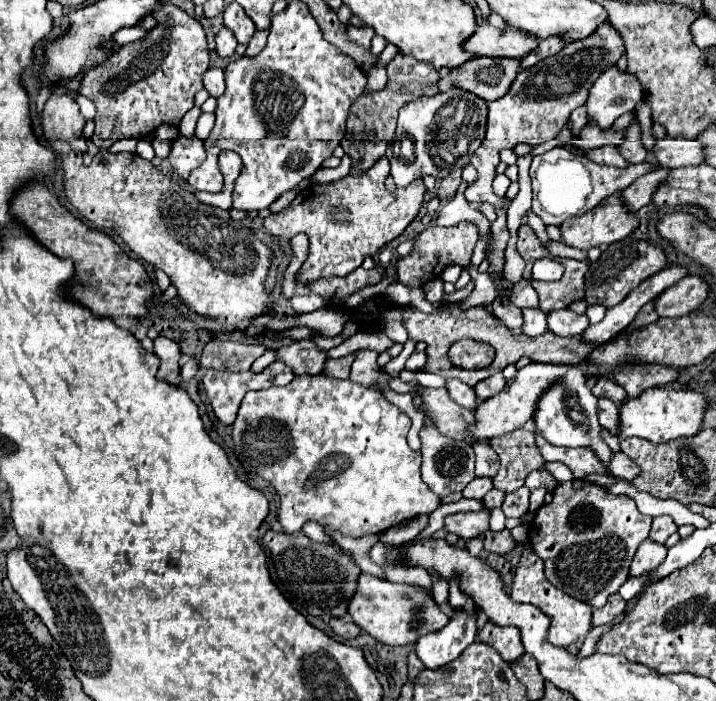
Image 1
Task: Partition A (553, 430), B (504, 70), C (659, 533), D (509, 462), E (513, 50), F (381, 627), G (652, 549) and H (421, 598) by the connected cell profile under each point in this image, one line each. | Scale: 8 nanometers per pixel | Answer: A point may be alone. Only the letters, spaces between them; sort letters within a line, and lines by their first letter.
A
B
C
D
E
F H
G

